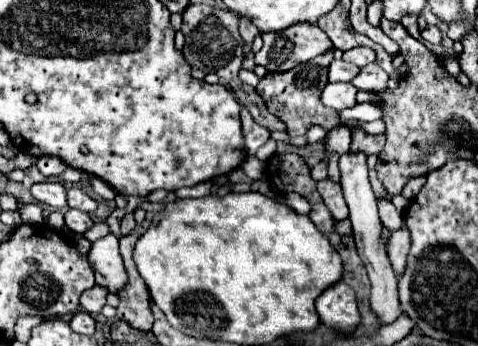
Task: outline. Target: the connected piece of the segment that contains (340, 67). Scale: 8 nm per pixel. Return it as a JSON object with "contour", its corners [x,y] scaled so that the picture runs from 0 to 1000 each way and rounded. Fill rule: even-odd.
{"contour":[[[697,176],[688,188],[688,234],[701,240],[701,234],[738,234],[738,223],[747,217],[751,194],[738,188],[738,182],[722,182],[722,176]]]}

